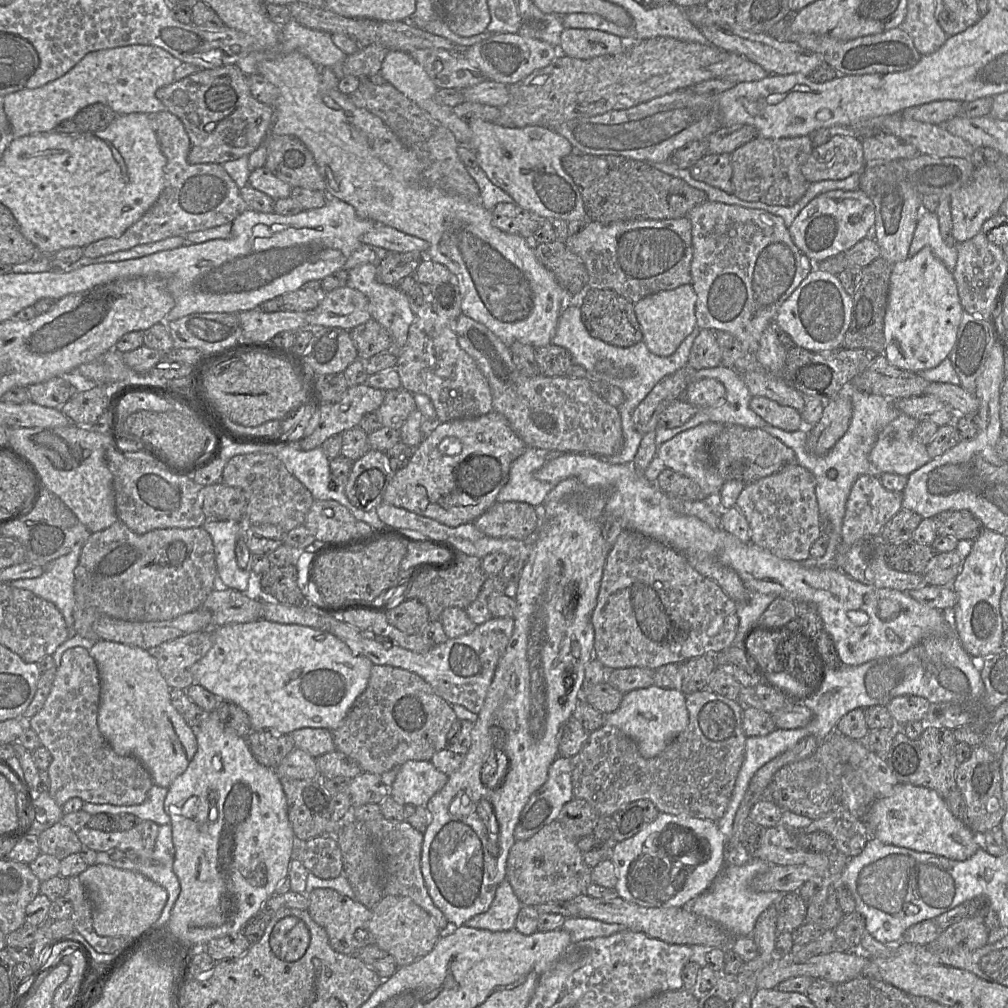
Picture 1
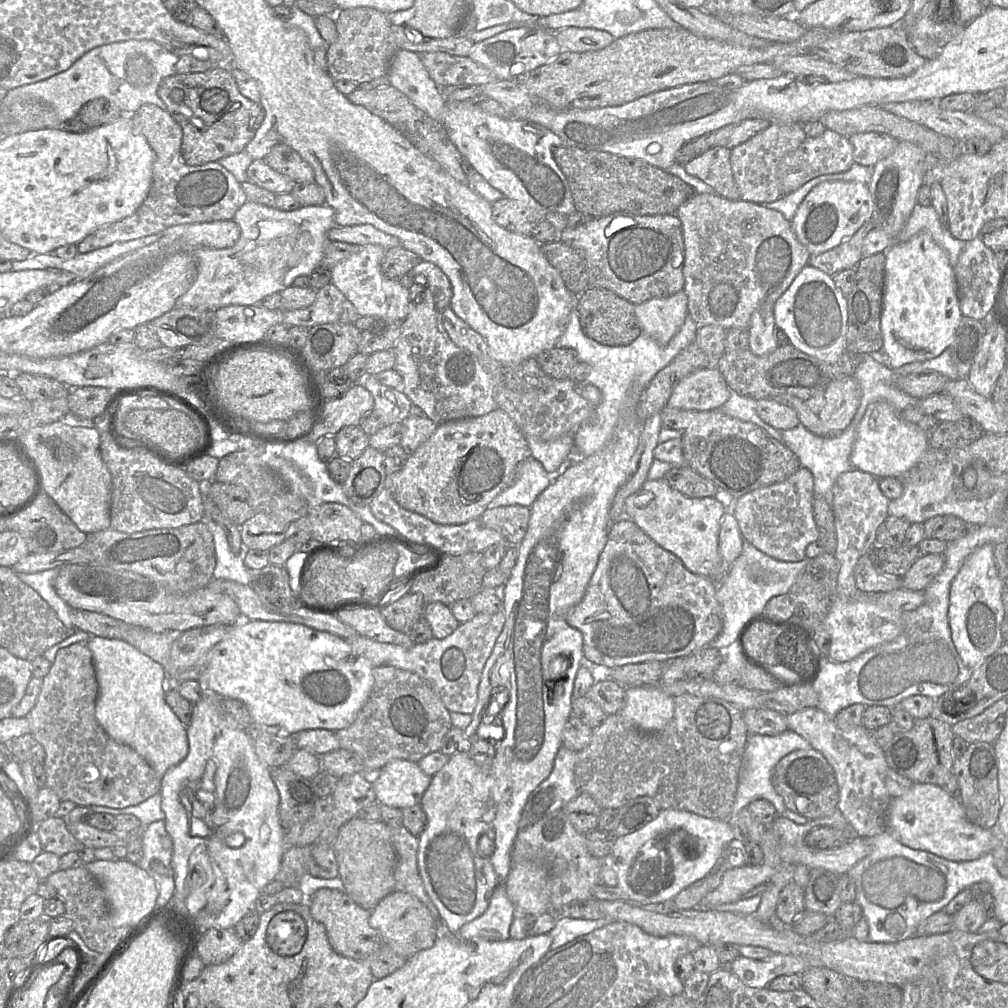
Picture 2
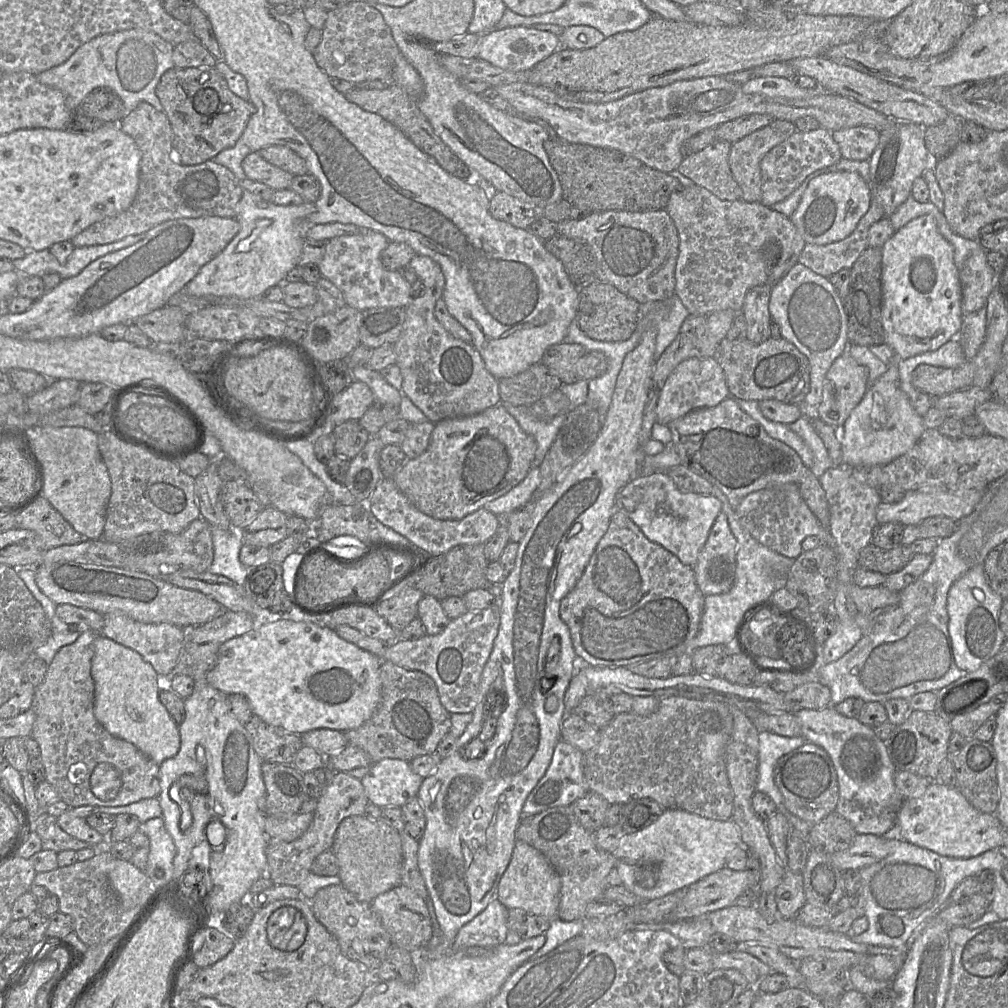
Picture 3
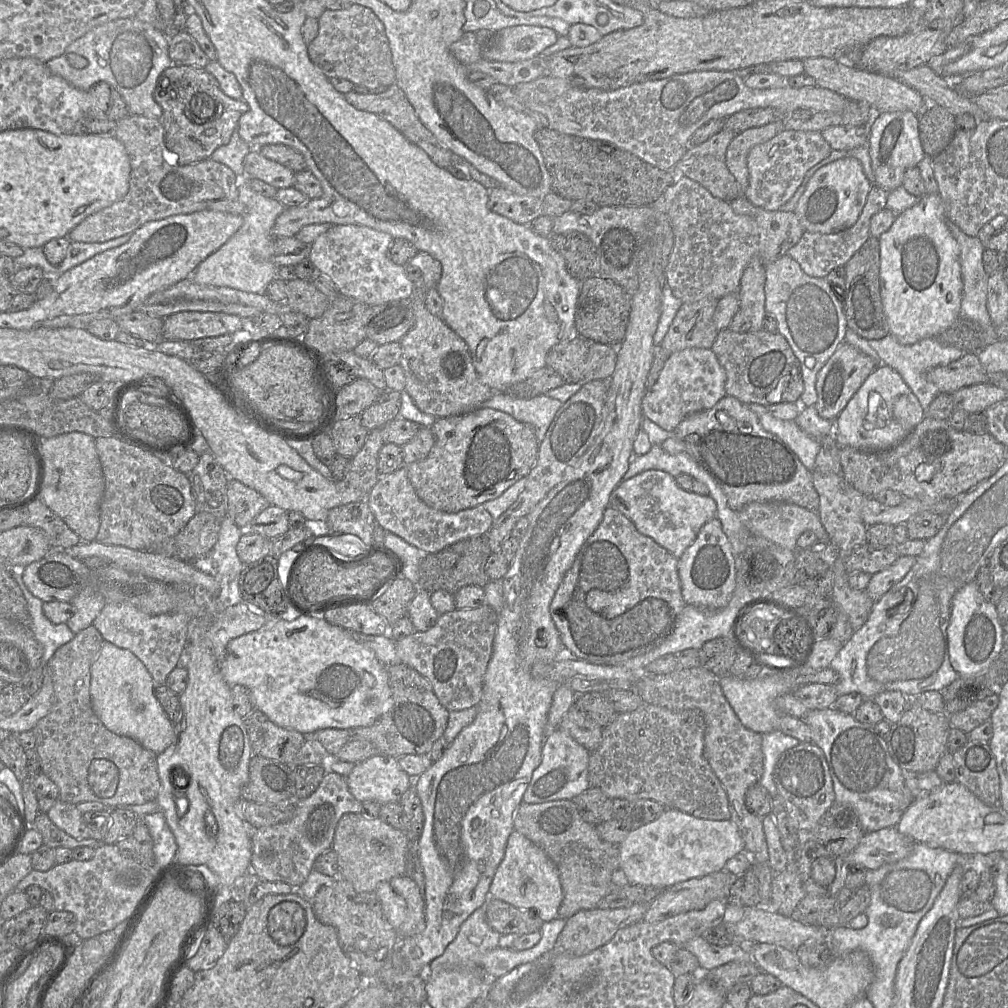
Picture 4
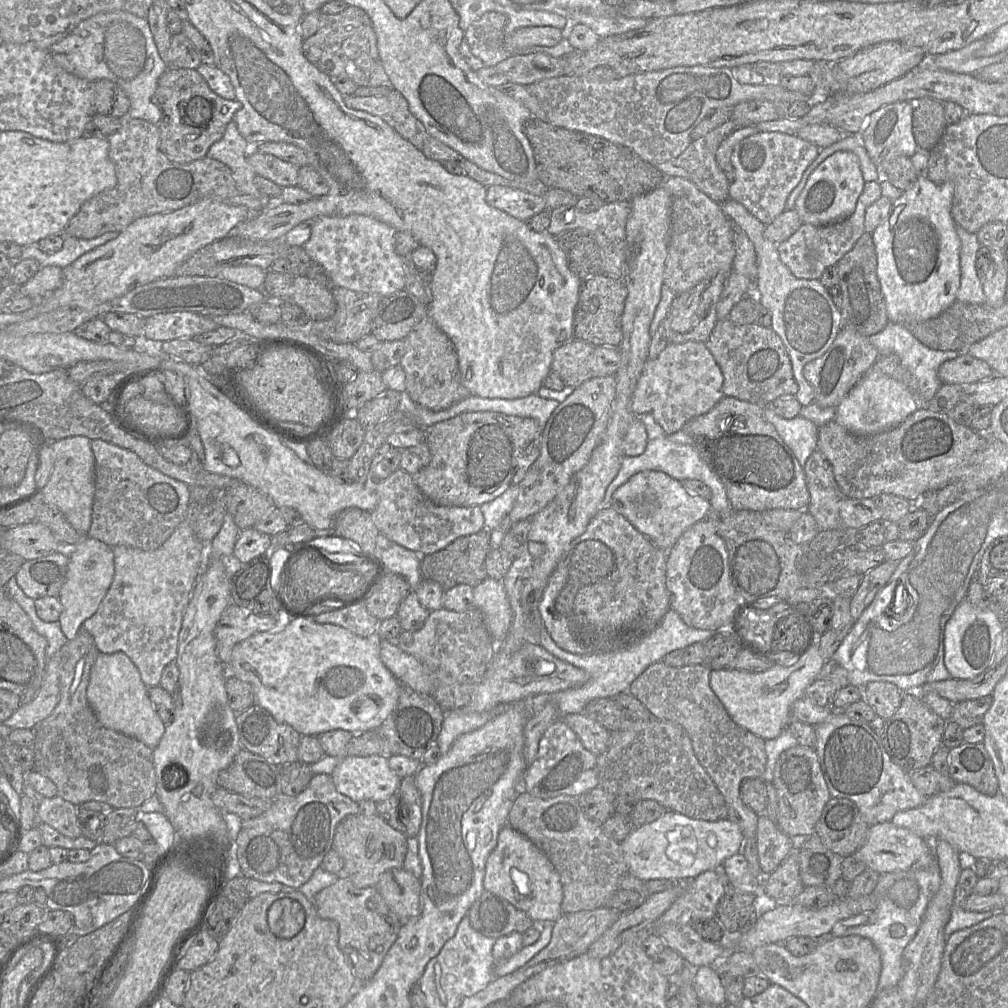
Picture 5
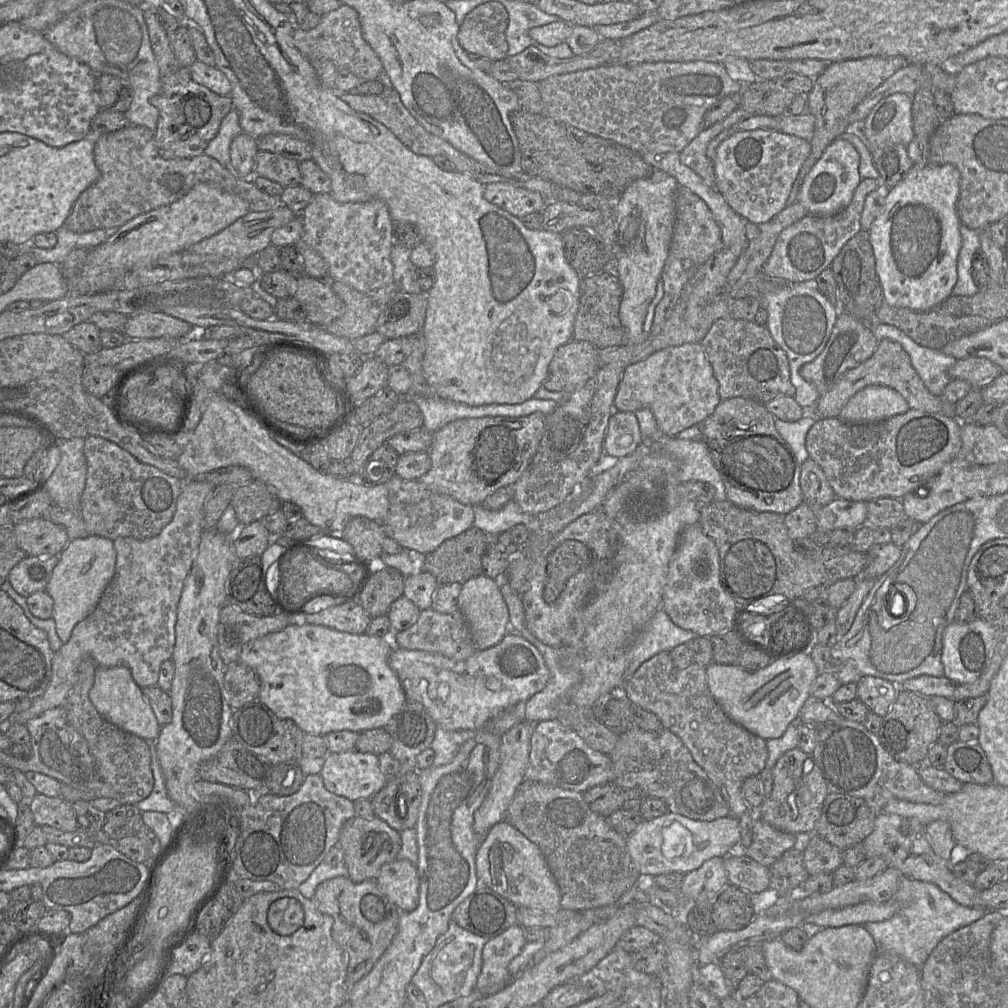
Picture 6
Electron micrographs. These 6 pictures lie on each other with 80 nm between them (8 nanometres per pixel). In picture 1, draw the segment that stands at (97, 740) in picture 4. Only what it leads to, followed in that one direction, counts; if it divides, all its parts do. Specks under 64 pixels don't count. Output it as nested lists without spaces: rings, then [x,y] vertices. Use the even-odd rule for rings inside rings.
[[[74,647],[66,650],[62,655],[59,666],[56,668],[56,674],[50,693],[42,709],[37,714],[35,714],[28,721],[26,725],[26,727],[30,727],[32,730],[35,731],[35,733],[39,737],[41,745],[44,746],[52,756],[52,761],[46,771],[50,779],[50,787],[48,793],[50,797],[60,807],[62,807],[71,798],[80,798],[84,803],[111,804],[115,806],[139,805],[145,801],[148,791],[154,784],[148,770],[137,759],[130,756],[120,756],[116,754],[110,747],[110,745],[107,743],[107,741],[104,739],[104,737],[102,736],[102,734],[98,729],[97,724],[99,703],[100,703],[100,677],[94,659],[90,656],[89,651],[83,647]]]

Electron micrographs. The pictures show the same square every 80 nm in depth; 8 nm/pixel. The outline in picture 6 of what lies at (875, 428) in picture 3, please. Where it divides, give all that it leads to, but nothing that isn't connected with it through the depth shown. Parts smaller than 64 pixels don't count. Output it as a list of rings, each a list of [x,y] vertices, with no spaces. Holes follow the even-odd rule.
[[[870,385],[851,397],[838,418],[849,423],[872,423],[903,414],[909,409],[907,401],[896,390]]]

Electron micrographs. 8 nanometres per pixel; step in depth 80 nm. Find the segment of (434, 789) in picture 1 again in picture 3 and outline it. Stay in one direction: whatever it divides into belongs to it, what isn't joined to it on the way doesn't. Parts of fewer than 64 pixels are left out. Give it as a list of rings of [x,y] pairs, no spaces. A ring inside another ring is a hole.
[[[385,758],[372,763],[361,783],[369,802],[381,808],[402,807],[418,796],[423,778],[415,773],[409,762]]]

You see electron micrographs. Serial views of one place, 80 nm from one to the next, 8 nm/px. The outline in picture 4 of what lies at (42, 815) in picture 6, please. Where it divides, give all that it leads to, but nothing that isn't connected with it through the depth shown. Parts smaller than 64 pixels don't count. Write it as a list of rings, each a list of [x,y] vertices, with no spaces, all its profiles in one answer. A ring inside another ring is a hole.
[[[57,799],[46,814],[60,830],[76,840],[91,838],[91,831],[83,821],[82,814],[76,805]]]

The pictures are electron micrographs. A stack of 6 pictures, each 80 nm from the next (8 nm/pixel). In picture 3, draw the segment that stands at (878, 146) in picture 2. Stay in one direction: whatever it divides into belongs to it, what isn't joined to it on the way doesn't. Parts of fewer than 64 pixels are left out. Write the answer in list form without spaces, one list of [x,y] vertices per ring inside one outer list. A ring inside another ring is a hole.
[[[857,126],[832,132],[843,158],[869,160],[878,145],[880,132],[872,127]]]

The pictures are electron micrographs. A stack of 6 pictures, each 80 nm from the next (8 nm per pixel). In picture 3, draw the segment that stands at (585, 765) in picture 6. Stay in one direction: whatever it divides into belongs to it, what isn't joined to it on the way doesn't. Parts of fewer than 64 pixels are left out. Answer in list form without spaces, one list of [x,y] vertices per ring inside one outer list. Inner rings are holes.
[[[562,739],[557,743],[547,771],[525,800],[523,816],[539,814],[554,807],[570,806],[590,792],[583,773],[583,755],[582,751]]]

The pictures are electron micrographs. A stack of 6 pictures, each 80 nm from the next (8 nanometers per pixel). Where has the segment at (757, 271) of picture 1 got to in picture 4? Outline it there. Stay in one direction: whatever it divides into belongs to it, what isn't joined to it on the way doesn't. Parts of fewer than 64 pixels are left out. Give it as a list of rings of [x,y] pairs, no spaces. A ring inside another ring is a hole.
[[[674,174],[673,177],[674,177],[673,184],[670,185],[664,191],[663,195],[654,204],[648,206],[661,207],[669,217],[673,236],[674,236],[674,244],[673,244],[672,251],[669,255],[668,264],[665,270],[665,285],[683,303],[695,302],[706,297],[713,297],[719,300],[722,297],[726,296],[727,294],[738,293],[738,290],[740,288],[741,277],[751,258],[757,256],[759,257],[759,259],[761,260],[764,266],[770,264],[776,261],[781,256],[787,255],[788,250],[799,242],[800,238],[804,233],[804,230],[794,211],[783,212],[779,210],[767,211],[764,209],[758,209],[758,211],[754,215],[736,214],[733,211],[730,202],[723,201],[721,199],[713,197],[704,187],[702,187],[696,181],[693,181],[687,177],[675,177]]]

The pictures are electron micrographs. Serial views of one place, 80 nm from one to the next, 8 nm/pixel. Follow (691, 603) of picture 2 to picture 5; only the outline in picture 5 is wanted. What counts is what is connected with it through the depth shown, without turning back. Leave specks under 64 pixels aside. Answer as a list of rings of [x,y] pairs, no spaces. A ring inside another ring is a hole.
[[[606,506],[600,509],[591,519],[586,530],[568,544],[553,570],[539,603],[539,613],[543,625],[559,647],[572,653],[595,654],[627,648],[652,631],[671,609],[670,594],[666,586],[666,571],[667,552],[656,547],[645,535],[635,529],[627,519],[610,506]]]

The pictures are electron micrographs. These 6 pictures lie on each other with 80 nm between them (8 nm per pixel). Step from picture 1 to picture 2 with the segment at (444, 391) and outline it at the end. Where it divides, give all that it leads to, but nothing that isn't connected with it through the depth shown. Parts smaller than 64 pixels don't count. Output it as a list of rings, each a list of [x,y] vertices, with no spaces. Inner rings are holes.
[[[420,260],[413,267],[413,269],[410,272],[412,272],[413,275],[421,275],[423,277],[423,280],[421,279],[421,282],[417,283],[417,279],[416,279],[416,284],[417,285],[425,284],[426,288],[421,296],[417,297],[416,299],[414,297],[414,299],[411,300],[411,303],[409,304],[409,312],[408,312],[407,316],[405,317],[405,319],[402,321],[401,333],[399,335],[397,342],[395,343],[395,345],[393,347],[393,352],[395,355],[394,369],[402,377],[403,393],[409,398],[409,400],[411,401],[411,403],[413,405],[416,405],[420,409],[422,409],[424,414],[430,420],[432,420],[433,422],[435,422],[437,424],[441,424],[441,423],[448,422],[448,421],[460,420],[460,419],[464,419],[464,418],[479,417],[479,416],[485,415],[485,414],[491,412],[492,410],[496,409],[497,407],[496,407],[496,403],[495,403],[494,397],[493,397],[494,386],[493,386],[492,376],[490,374],[488,374],[488,372],[480,364],[478,359],[471,352],[469,352],[465,348],[457,346],[450,339],[449,335],[447,334],[446,330],[443,327],[442,313],[446,307],[450,307],[450,301],[451,301],[451,298],[453,295],[453,290],[452,290],[452,286],[451,286],[449,278],[438,266],[436,266],[435,264],[433,264],[431,262],[424,261],[424,260]]]

